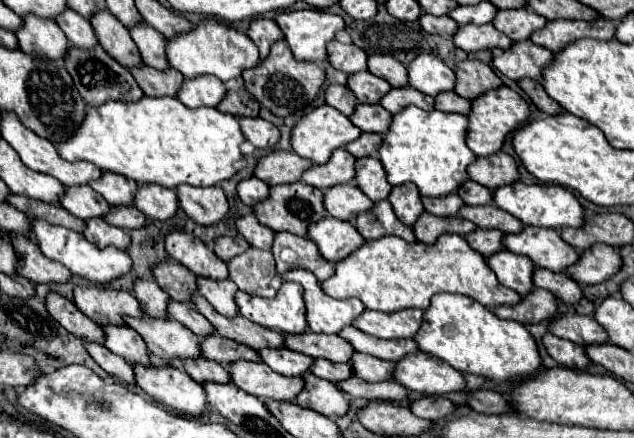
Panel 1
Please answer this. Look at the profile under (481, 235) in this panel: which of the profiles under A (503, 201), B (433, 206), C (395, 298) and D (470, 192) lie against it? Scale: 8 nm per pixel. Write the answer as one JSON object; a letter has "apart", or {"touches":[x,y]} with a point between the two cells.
{"A":"apart","B":"apart","C":{"touches":[472,247]},"D":"apart"}

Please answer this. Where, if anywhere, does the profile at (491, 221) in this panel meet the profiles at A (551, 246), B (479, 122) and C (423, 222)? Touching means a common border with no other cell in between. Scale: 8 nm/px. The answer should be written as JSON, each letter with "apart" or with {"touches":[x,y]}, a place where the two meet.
{"A":{"touches":[515,232]},"B":"apart","C":{"touches":[467,219]}}

